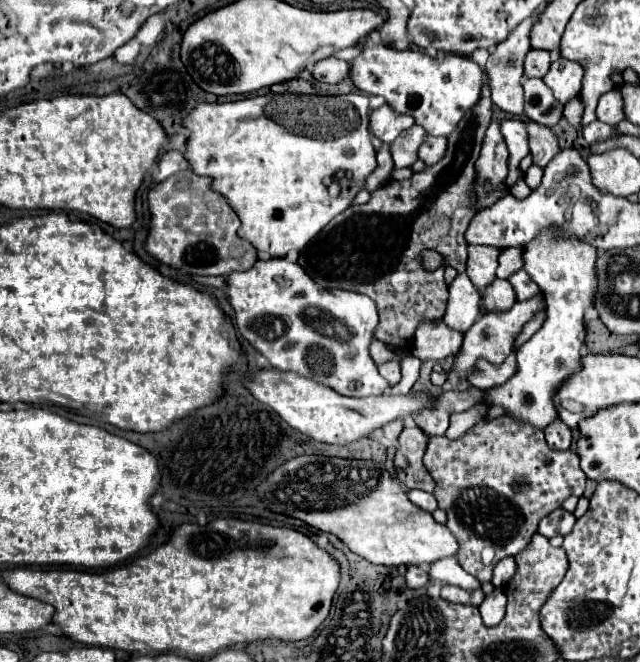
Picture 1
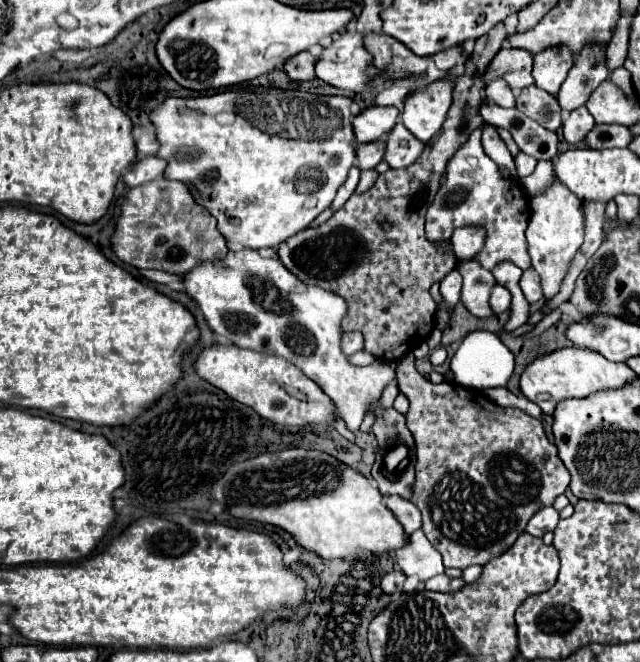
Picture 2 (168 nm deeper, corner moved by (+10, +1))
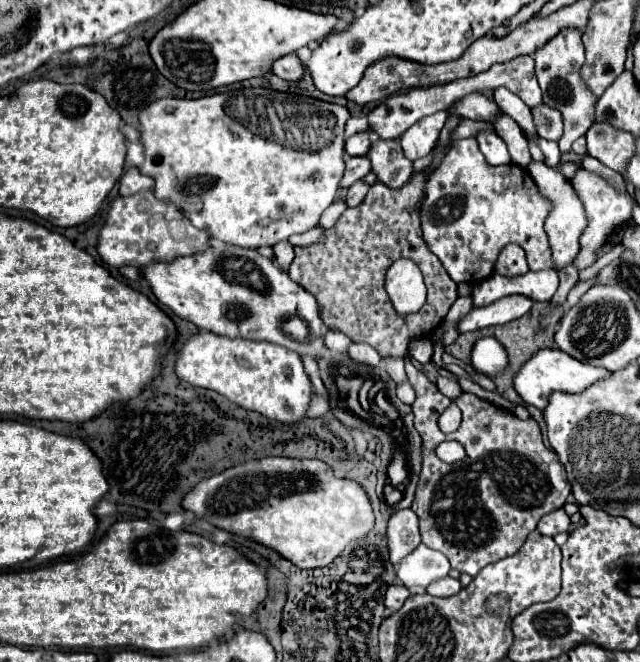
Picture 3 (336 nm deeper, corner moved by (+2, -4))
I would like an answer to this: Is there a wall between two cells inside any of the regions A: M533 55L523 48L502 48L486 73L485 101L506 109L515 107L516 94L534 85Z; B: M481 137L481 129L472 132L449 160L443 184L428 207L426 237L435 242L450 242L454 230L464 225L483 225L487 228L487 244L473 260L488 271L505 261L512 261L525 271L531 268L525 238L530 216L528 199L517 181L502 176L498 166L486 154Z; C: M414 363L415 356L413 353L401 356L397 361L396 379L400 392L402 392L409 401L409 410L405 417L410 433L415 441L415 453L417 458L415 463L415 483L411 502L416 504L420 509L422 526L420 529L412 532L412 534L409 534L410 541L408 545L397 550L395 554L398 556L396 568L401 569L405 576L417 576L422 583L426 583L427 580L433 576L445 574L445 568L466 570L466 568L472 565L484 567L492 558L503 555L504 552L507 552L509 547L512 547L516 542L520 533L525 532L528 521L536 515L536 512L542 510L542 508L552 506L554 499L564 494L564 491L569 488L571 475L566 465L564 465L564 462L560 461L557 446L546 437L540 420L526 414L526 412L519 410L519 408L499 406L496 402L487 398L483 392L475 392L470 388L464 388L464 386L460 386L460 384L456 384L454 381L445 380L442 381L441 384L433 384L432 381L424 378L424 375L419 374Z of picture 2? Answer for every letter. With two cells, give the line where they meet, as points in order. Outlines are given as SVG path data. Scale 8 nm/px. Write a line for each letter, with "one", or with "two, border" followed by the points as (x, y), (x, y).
A: two, border (487, 81), (490, 78), (500, 76), (515, 94)
B: one
C: two, border (421, 526), (425, 536), (441, 556), (445, 567)

